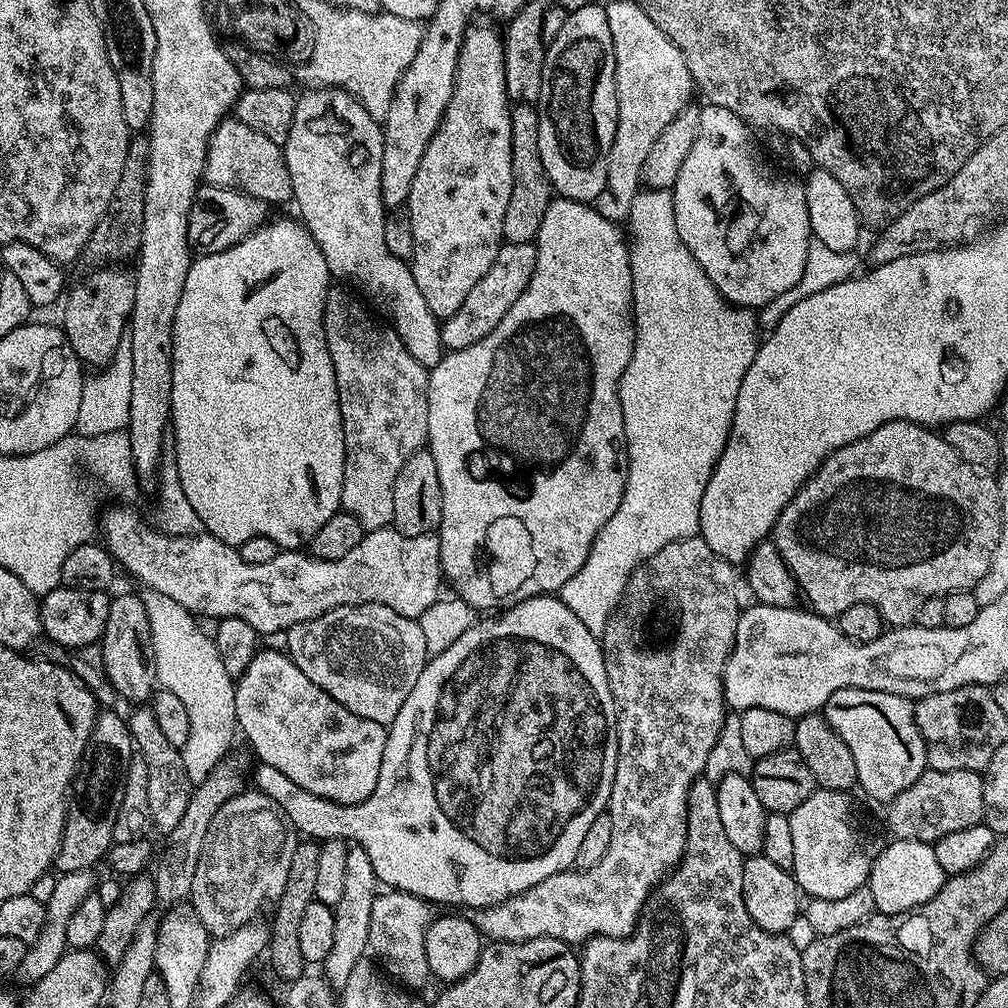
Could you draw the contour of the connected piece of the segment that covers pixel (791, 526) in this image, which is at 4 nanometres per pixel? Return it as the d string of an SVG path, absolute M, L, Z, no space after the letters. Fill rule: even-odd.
M895 420L886 426L878 426L866 438L858 438L858 442L850 442L850 446L842 446L834 454L830 454L822 462L822 466L794 494L794 498L782 510L778 522L772 527L771 543L782 554L786 566L792 571L797 589L808 599L807 607L818 616L838 618L850 606L869 604L878 610L878 614L888 626L908 626L915 621L918 606L931 596L947 596L949 592L963 592L975 589L978 581L990 570L990 562L994 558L994 550L1000 537L1000 485L995 475L979 468L971 468L944 441L943 435L934 433L927 427L911 424L905 420Z

